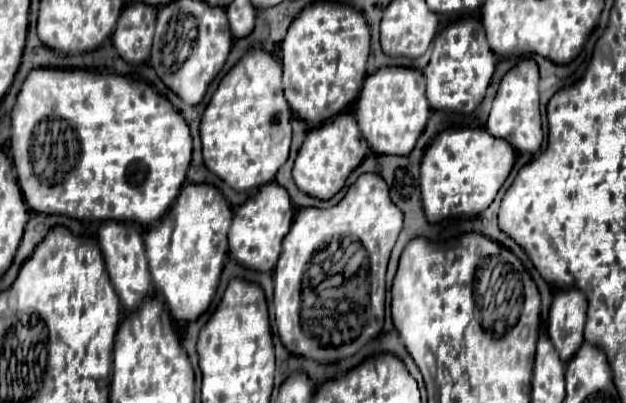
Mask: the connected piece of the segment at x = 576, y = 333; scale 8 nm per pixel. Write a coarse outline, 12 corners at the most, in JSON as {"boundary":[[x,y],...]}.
{"boundary":[[559,288],[549,338],[561,360],[583,344],[587,298]]}

